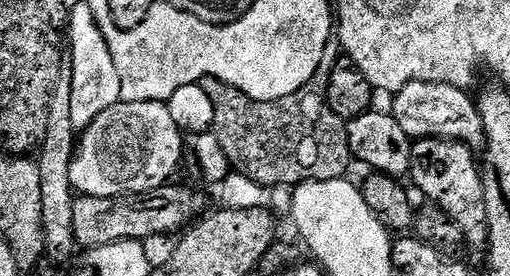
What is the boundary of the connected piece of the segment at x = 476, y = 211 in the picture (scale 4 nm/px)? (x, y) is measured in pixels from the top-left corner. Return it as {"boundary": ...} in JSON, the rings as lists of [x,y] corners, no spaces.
{"boundary":[[[420,137],[417,138],[410,146],[410,172],[408,174],[409,180],[414,180],[414,185],[419,189],[420,192],[423,193],[424,196],[427,197],[429,204],[431,206],[442,209],[447,213],[448,216],[453,219],[456,224],[464,231],[464,235],[466,236],[467,246],[471,250],[473,249],[482,249],[485,250],[487,246],[490,244],[490,225],[488,223],[488,207],[484,203],[484,183],[482,182],[482,169],[480,168],[479,162],[478,165],[474,162],[474,153],[475,150],[471,148],[471,146],[467,145],[464,141],[449,141],[448,139],[444,139],[443,137]]]}

